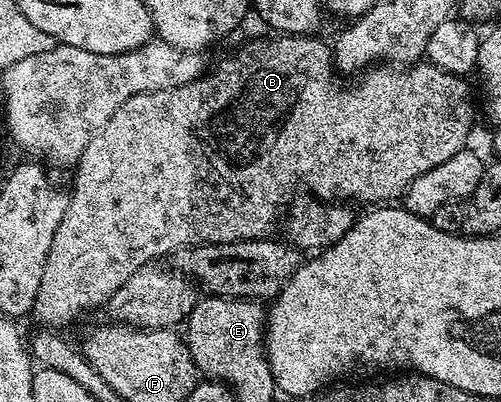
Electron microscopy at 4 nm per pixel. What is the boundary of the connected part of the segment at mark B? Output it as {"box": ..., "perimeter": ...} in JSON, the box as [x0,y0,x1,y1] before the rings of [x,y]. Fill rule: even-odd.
{"box":[33,33,477,329],"perimeter":[[[279,33],[279,34],[276,34],[276,35],[275,35],[275,36],[274,36],[274,37],[271,37],[271,38],[275,38],[275,39],[255,39],[255,40],[253,40],[253,41],[252,41],[252,43],[243,43],[243,44],[241,44],[241,45],[240,45],[240,47],[239,47],[239,48],[237,48],[237,49],[236,49],[236,51],[235,51],[235,52],[233,52],[233,53],[232,53],[232,55],[227,55],[227,56],[225,56],[225,57],[224,57],[224,59],[223,59],[223,60],[221,60],[221,61],[220,61],[220,63],[219,63],[219,64],[217,64],[217,65],[216,65],[216,67],[215,67],[215,68],[213,68],[213,69],[212,69],[212,71],[211,71],[211,68],[210,68],[210,69],[207,69],[207,70],[204,70],[204,72],[203,72],[203,74],[202,74],[202,75],[199,75],[199,76],[197,76],[197,78],[196,78],[196,79],[194,79],[194,80],[193,80],[193,81],[189,81],[189,82],[188,82],[188,83],[183,83],[183,84],[181,84],[181,86],[179,86],[179,87],[166,87],[166,88],[165,88],[165,89],[161,89],[161,90],[160,90],[160,91],[146,91],[146,92],[145,92],[145,93],[137,93],[137,94],[136,94],[136,95],[134,95],[134,96],[133,96],[133,97],[129,97],[129,101],[125,101],[125,105],[121,105],[121,109],[117,109],[117,113],[113,113],[113,117],[109,117],[109,121],[105,121],[105,125],[104,125],[104,126],[103,126],[103,127],[102,127],[102,128],[101,128],[101,129],[100,129],[100,131],[99,131],[99,132],[97,132],[97,134],[95,134],[95,135],[94,135],[94,137],[92,137],[92,138],[91,138],[91,140],[90,140],[90,141],[89,141],[89,145],[85,145],[85,153],[81,153],[81,157],[80,157],[80,158],[79,158],[79,161],[78,161],[78,163],[76,163],[76,164],[75,164],[75,166],[74,166],[74,168],[73,168],[73,174],[75,174],[75,180],[73,180],[73,181],[72,181],[72,183],[71,183],[71,187],[70,187],[70,186],[69,186],[69,194],[68,194],[68,197],[67,197],[67,208],[66,208],[66,209],[65,209],[65,213],[64,213],[64,214],[63,214],[63,216],[62,216],[62,217],[61,217],[61,225],[57,225],[57,233],[53,233],[53,245],[49,245],[49,257],[45,257],[45,273],[41,273],[41,289],[37,289],[37,297],[36,297],[36,298],[35,298],[35,306],[34,306],[34,308],[33,308],[33,315],[34,315],[34,318],[36,318],[36,317],[37,317],[37,318],[39,318],[39,319],[40,319],[40,321],[41,321],[41,322],[43,322],[43,324],[42,324],[42,326],[43,326],[43,327],[44,327],[44,328],[47,328],[47,329],[62,329],[62,328],[61,328],[61,327],[63,327],[63,326],[65,326],[65,325],[66,325],[66,323],[71,323],[71,322],[73,322],[73,321],[74,321],[74,319],[75,319],[75,318],[77,318],[77,317],[78,317],[78,315],[79,315],[79,314],[81,314],[81,313],[82,313],[82,311],[83,311],[83,310],[85,310],[85,309],[86,309],[86,307],[99,307],[99,308],[102,308],[102,307],[103,307],[103,306],[104,306],[104,305],[106,305],[106,304],[107,304],[107,303],[108,303],[108,301],[109,301],[109,300],[110,300],[110,298],[111,298],[111,297],[113,297],[113,293],[115,293],[115,292],[116,292],[116,291],[117,291],[117,289],[119,289],[119,288],[121,288],[121,285],[123,285],[123,284],[124,284],[124,283],[125,283],[125,281],[127,281],[127,280],[129,280],[129,277],[131,277],[131,276],[133,276],[133,273],[136,273],[136,272],[137,272],[137,270],[139,270],[139,269],[141,269],[141,268],[142,268],[142,267],[144,267],[144,266],[146,266],[146,265],[147,265],[147,264],[154,264],[154,263],[155,263],[155,262],[156,262],[156,261],[159,261],[159,260],[162,260],[162,259],[161,259],[161,257],[162,257],[162,255],[167,255],[167,254],[169,254],[169,253],[170,253],[170,251],[175,251],[175,250],[177,250],[177,251],[176,251],[176,252],[178,252],[178,251],[179,251],[179,250],[180,250],[180,249],[186,249],[186,248],[189,248],[189,247],[199,247],[199,246],[200,246],[200,245],[202,245],[202,244],[203,244],[203,243],[232,243],[232,242],[233,242],[233,241],[237,241],[237,240],[238,240],[238,239],[262,239],[262,238],[264,238],[264,237],[267,237],[267,236],[270,236],[270,235],[271,235],[271,234],[272,234],[272,231],[271,231],[271,226],[273,226],[273,225],[274,225],[274,223],[275,223],[275,218],[277,218],[277,217],[278,217],[278,215],[279,215],[279,210],[281,210],[281,211],[280,211],[280,215],[281,215],[281,212],[282,212],[282,211],[283,211],[283,210],[284,210],[284,208],[286,208],[286,207],[287,207],[287,206],[288,206],[288,204],[290,204],[290,203],[291,203],[291,202],[292,202],[292,199],[293,199],[293,196],[294,196],[294,195],[295,195],[295,194],[296,194],[296,192],[295,192],[295,193],[294,193],[294,191],[295,191],[295,190],[297,190],[297,189],[298,189],[298,187],[299,187],[299,183],[304,183],[304,185],[305,185],[305,186],[307,186],[307,187],[308,187],[308,189],[309,189],[309,190],[311,190],[311,191],[308,191],[308,192],[310,192],[310,194],[311,194],[311,195],[312,195],[312,196],[314,196],[314,198],[316,198],[316,199],[318,199],[318,200],[320,200],[320,201],[351,201],[351,200],[347,200],[347,199],[356,199],[356,201],[357,201],[357,202],[359,202],[359,203],[371,203],[371,204],[367,204],[367,205],[387,205],[387,204],[390,204],[390,203],[391,203],[391,202],[392,202],[392,201],[395,201],[395,200],[398,200],[398,199],[395,199],[395,198],[397,198],[397,197],[398,197],[398,195],[399,195],[399,198],[400,198],[400,196],[402,196],[402,195],[403,195],[403,194],[404,194],[404,192],[406,192],[406,189],[407,189],[407,187],[408,187],[408,186],[409,186],[409,184],[410,184],[410,183],[411,183],[411,182],[412,182],[412,181],[414,181],[414,179],[415,179],[415,178],[417,178],[417,177],[418,177],[418,175],[420,175],[420,174],[421,174],[421,173],[429,173],[429,169],[433,169],[433,165],[441,165],[441,161],[449,161],[449,157],[453,157],[453,153],[457,153],[457,152],[458,152],[458,151],[462,151],[462,150],[464,150],[464,148],[466,148],[466,147],[467,147],[467,146],[468,146],[468,143],[467,143],[467,138],[469,138],[469,137],[470,137],[470,135],[471,135],[471,126],[473,126],[473,125],[474,125],[474,123],[475,123],[475,105],[476,105],[476,109],[477,109],[477,103],[476,103],[476,100],[475,100],[475,103],[474,103],[474,101],[473,101],[473,100],[471,100],[471,87],[470,87],[470,85],[469,85],[469,84],[467,84],[467,82],[468,82],[468,80],[467,80],[467,79],[466,79],[466,78],[464,78],[464,76],[461,76],[461,75],[454,75],[454,74],[453,74],[453,73],[445,73],[445,69],[437,69],[437,65],[433,65],[433,64],[432,64],[432,63],[428,63],[428,62],[426,62],[426,61],[420,61],[420,62],[418,62],[418,63],[416,63],[416,64],[414,64],[414,65],[375,65],[375,66],[372,66],[372,67],[371,67],[371,68],[370,68],[370,69],[367,69],[367,70],[364,70],[364,71],[363,71],[363,72],[362,72],[362,74],[360,74],[360,75],[359,75],[359,76],[358,76],[358,78],[356,78],[356,79],[359,79],[359,78],[360,78],[360,79],[359,79],[359,80],[357,80],[357,81],[356,81],[356,83],[355,83],[355,84],[353,84],[353,85],[352,85],[352,87],[346,87],[346,85],[345,85],[345,84],[343,84],[343,83],[342,83],[342,81],[341,81],[341,80],[339,80],[339,79],[338,79],[338,77],[339,77],[339,78],[340,78],[340,76],[339,76],[339,75],[338,75],[338,74],[337,74],[337,68],[336,68],[336,66],[335,66],[335,64],[334,64],[334,62],[333,62],[333,51],[332,51],[332,48],[331,48],[331,47],[330,47],[330,46],[328,46],[328,44],[327,44],[327,47],[326,47],[326,45],[325,45],[325,44],[323,44],[323,43],[322,43],[322,41],[321,41],[321,40],[319,40],[319,39],[314,39],[314,38],[315,38],[315,37],[316,37],[316,36],[315,36],[315,35],[314,35],[314,34],[311,34],[311,33],[308,33],[308,34],[306,34],[306,35],[288,35],[288,34],[286,34],[286,33]]]}

